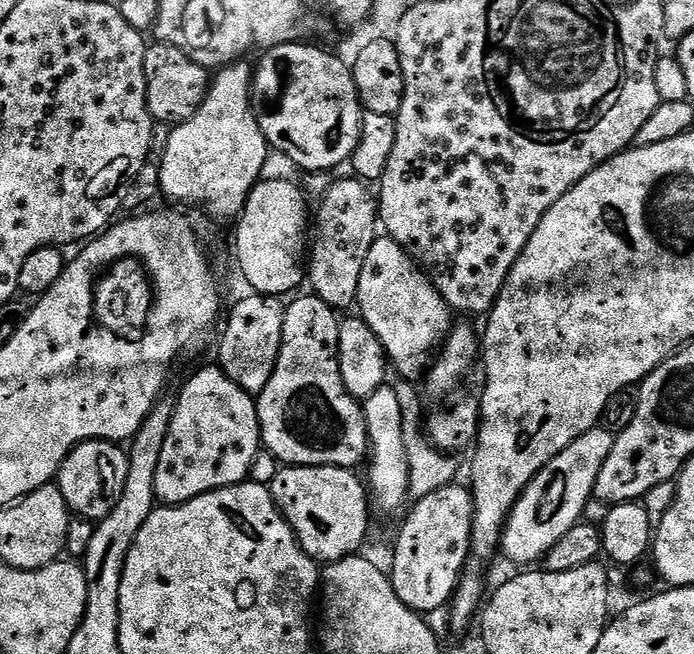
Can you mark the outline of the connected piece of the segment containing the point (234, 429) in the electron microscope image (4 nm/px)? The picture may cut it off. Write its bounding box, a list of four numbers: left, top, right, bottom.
[154,368,261,506]

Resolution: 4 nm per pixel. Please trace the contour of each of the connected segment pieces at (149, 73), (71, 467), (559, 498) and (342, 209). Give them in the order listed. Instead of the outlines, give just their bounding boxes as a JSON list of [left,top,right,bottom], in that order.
[[146,42,210,126],[55,440,128,522],[502,427,616,566],[306,178,378,310]]

